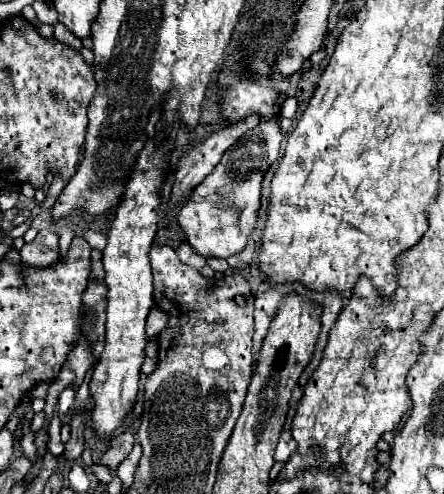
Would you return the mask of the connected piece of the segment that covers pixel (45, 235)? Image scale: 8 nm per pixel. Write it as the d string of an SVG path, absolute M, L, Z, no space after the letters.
M39 230L37 238L19 250L19 256L29 266L51 266L59 258L59 236L51 230Z

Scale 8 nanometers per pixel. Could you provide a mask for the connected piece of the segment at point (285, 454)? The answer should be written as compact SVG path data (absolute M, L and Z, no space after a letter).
M285 430L285 432L279 436L279 444L277 444L277 450L275 450L275 460L277 460L277 462L287 462L289 456L291 456L291 446L293 446L293 442L291 442L291 432Z

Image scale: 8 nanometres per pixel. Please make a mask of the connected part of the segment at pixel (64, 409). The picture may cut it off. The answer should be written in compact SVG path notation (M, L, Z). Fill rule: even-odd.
M66 388L59 396L58 400L58 413L62 425L70 425L71 418L67 417L67 413L71 410L75 398L75 391L73 388Z

